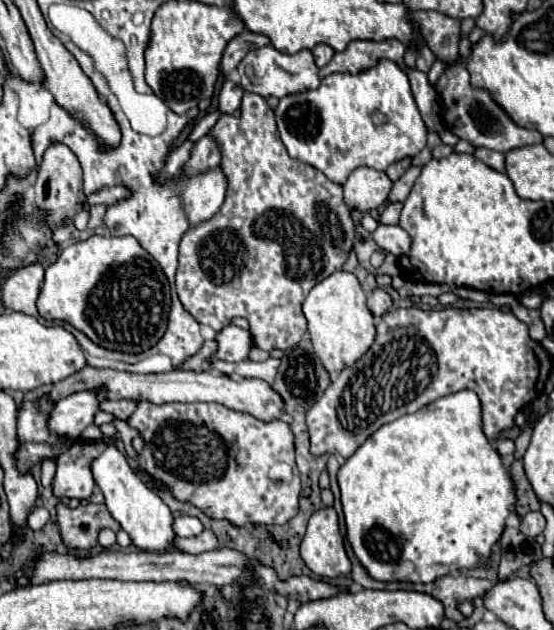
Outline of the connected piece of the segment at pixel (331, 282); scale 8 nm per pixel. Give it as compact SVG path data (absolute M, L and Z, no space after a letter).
M339 270L319 282L303 302L313 350L317 350L317 356L329 374L341 372L345 366L353 366L353 362L357 362L357 358L361 358L361 354L365 354L365 350L373 344L373 314L369 312L365 300L367 298L359 286L359 280L351 272Z

